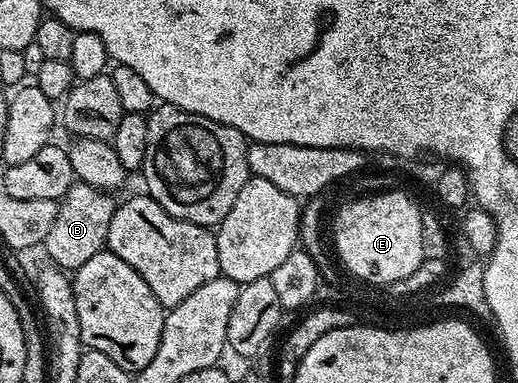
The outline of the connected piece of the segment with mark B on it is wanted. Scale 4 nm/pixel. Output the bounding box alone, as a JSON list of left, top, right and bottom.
[45,180,117,272]

